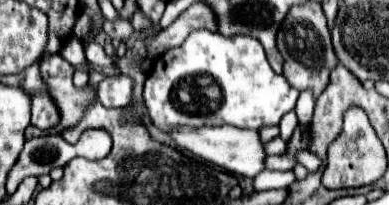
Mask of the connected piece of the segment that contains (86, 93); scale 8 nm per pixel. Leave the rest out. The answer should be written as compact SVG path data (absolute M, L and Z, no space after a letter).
M47 56L41 60L41 74L49 84L51 96L57 100L61 110L61 122L53 130L37 130L29 126L29 136L43 136L43 134L61 134L67 128L73 128L87 110L87 104L97 102L95 86L87 84L85 88L77 88L73 84L73 72L75 68L57 56Z

